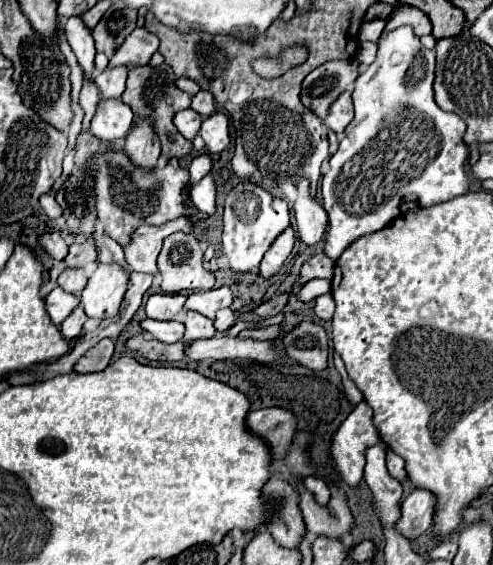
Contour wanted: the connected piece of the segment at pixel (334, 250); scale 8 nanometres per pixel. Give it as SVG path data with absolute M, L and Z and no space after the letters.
M400 26L400 28L392 30L392 32L388 32L386 38L380 38L378 40L378 56L376 56L376 60L356 80L356 90L352 94L352 100L354 100L354 120L344 130L344 136L340 140L340 148L330 158L330 170L322 178L322 200L324 200L324 210L328 212L328 220L330 220L330 228L328 228L326 242L324 242L324 252L326 252L328 258L336 260L360 236L372 234L372 232L382 230L384 226L388 226L400 214L398 208L400 208L400 202L406 196L416 196L418 202L420 202L420 206L434 206L434 204L440 204L440 202L450 200L450 198L456 198L460 194L466 194L470 190L470 174L468 174L468 166L466 166L470 148L464 142L466 124L464 124L464 120L460 116L456 116L452 112L444 112L444 110L440 110L436 106L436 102L434 102L434 90L432 90L432 84L434 84L434 68L436 68L436 56L434 56L434 52L428 50L428 48L424 48L420 44L420 38L414 34L414 28L412 26Z

